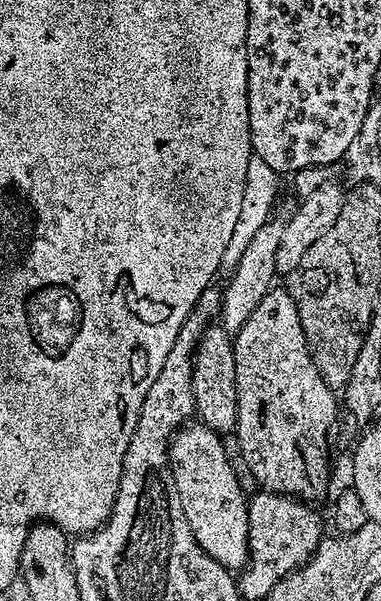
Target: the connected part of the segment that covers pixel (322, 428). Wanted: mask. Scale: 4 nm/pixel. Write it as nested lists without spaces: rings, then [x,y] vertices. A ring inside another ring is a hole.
[[[272,289],[268,291],[266,297],[261,301],[261,305],[257,305],[257,309],[253,309],[253,314],[249,317],[249,321],[245,321],[245,325],[241,325],[241,329],[238,333],[233,337],[233,346],[235,349],[235,384],[237,385],[237,436],[239,435],[239,451],[243,454],[243,459],[247,462],[247,467],[251,470],[251,475],[256,479],[259,483],[264,483],[266,490],[268,492],[274,493],[279,497],[290,497],[295,501],[302,501],[307,505],[314,505],[313,503],[317,502],[318,499],[323,499],[327,495],[327,486],[331,483],[331,463],[333,467],[333,459],[330,459],[327,456],[327,442],[331,439],[331,426],[335,423],[335,407],[337,411],[337,395],[332,388],[327,387],[325,385],[325,381],[321,377],[321,373],[316,369],[315,363],[311,359],[311,348],[307,345],[307,338],[305,337],[305,333],[301,329],[301,321],[297,317],[297,305],[293,305],[293,299],[289,297],[289,293],[286,289]]]

